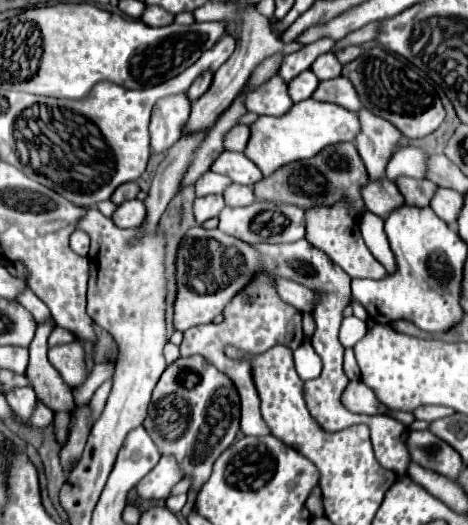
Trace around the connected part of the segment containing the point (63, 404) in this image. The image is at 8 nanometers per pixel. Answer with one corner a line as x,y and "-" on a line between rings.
42,322
38,324
36,336
30,344
30,364
28,364
28,380
32,388
36,390
36,396
56,414
70,414
74,410
74,398
72,388
60,378
60,374
52,368
52,364
46,358
48,352
48,336
52,332
54,324

